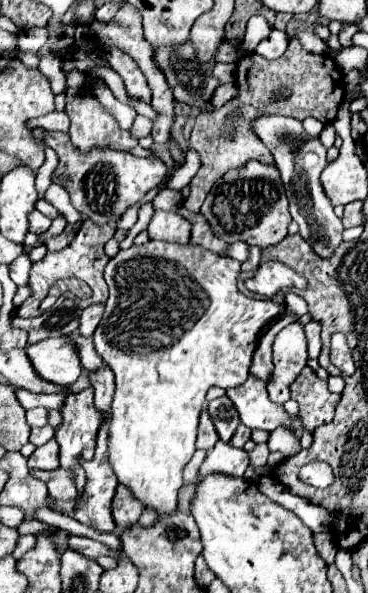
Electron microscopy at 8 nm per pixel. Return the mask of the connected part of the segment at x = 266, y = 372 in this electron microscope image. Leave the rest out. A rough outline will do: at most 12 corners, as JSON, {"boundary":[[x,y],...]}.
{"boundary":[[287,314],[262,336],[250,374],[270,382],[274,368],[272,342],[287,325],[298,321]]}

